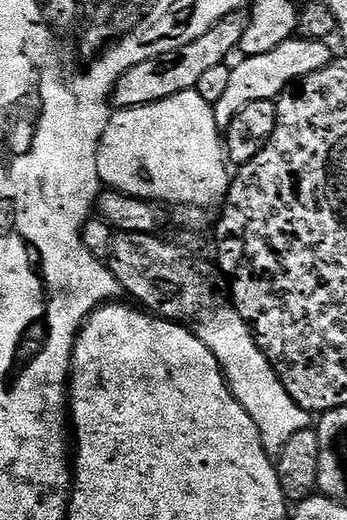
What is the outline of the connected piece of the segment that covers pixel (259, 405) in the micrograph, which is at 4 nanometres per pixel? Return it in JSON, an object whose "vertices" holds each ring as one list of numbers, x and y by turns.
{"vertices":[[228,311,221,314,219,330,207,325,201,333,207,346,211,348,211,353,219,360,219,367,223,370,223,376,227,378,227,386,231,388,231,394,239,400,241,407,245,407,245,411,259,429,265,451,273,459,279,457,285,443,289,443,289,439,293,439,297,431,312,428,312,414,302,409,291,398,289,391,285,391,269,359,257,347,250,325,242,321,238,313]]}

